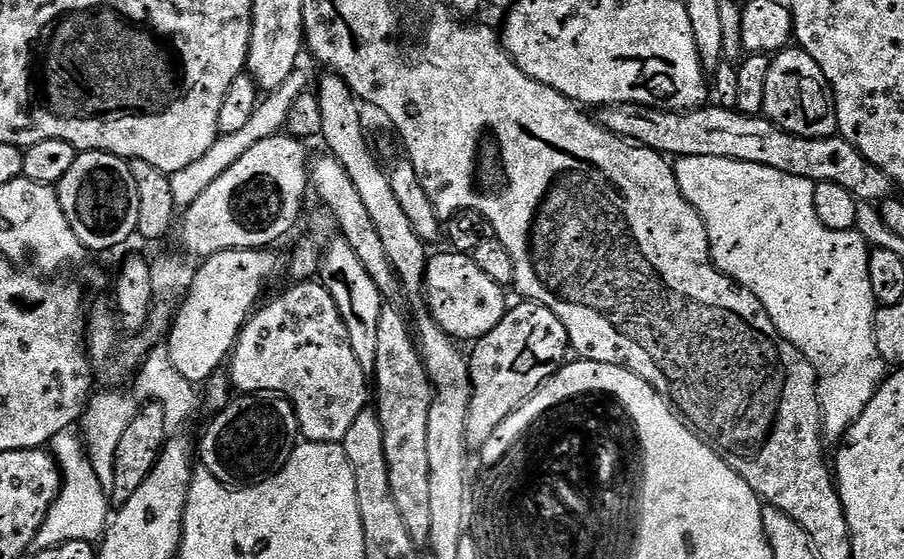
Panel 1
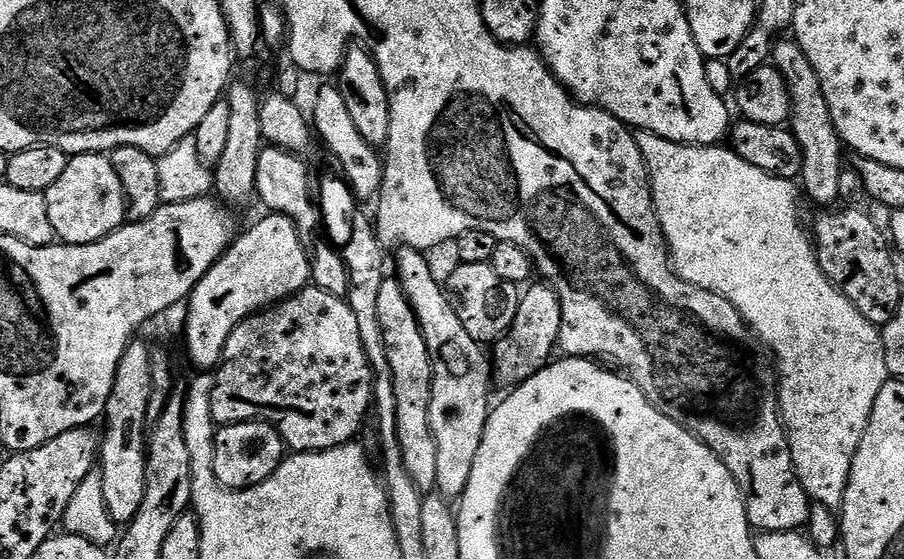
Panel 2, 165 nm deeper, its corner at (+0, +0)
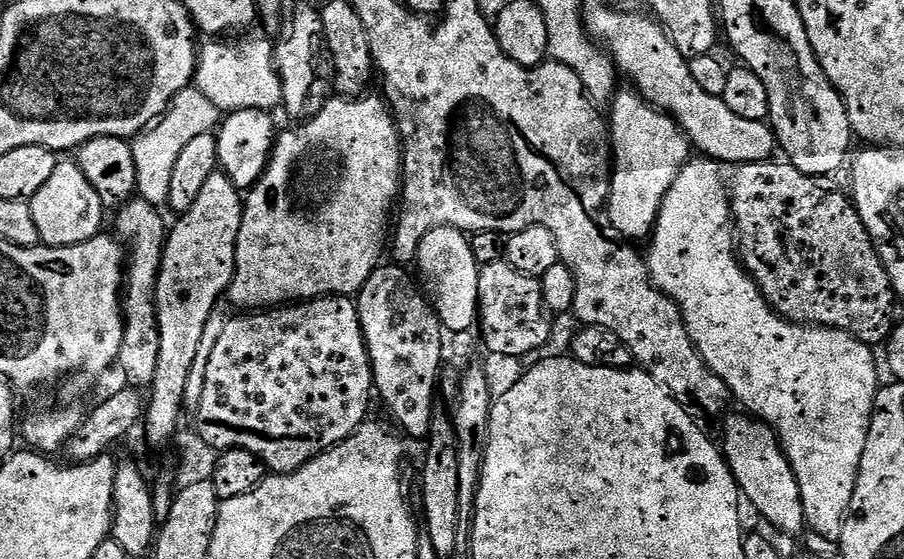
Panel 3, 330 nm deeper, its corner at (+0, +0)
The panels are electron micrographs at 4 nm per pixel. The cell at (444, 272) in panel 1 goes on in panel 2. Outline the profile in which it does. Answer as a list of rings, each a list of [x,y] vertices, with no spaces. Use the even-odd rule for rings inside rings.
[[[457,263],[455,267],[456,269],[448,276],[448,284],[446,280],[446,291],[452,301],[452,305],[456,308],[458,318],[462,318],[462,326],[466,326],[466,334],[470,334],[470,338],[477,340],[481,346],[495,345],[500,337],[508,335],[508,329],[516,322],[516,315],[520,309],[522,299],[521,289],[515,284],[498,278],[498,274],[494,274],[491,263]]]

